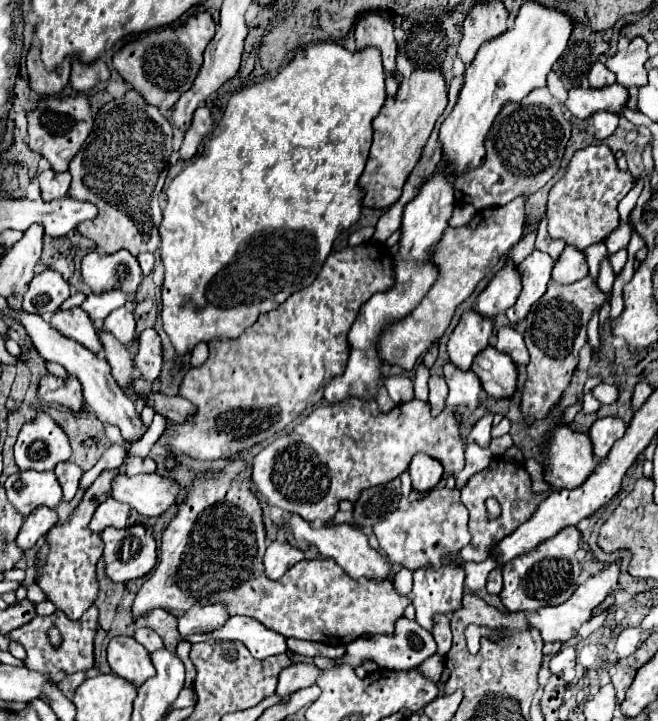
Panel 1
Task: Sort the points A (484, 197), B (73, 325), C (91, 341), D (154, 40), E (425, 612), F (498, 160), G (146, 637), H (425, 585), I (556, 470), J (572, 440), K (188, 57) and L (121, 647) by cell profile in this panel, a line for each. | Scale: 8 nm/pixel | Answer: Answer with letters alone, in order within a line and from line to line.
A F
B C
D K
E H
G
I J
L

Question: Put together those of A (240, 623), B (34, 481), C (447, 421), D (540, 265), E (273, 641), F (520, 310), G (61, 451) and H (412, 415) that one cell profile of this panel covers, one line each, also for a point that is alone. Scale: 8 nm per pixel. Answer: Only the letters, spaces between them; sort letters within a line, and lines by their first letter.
A E
B
C H
D F
G

